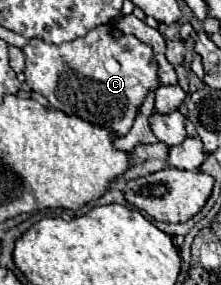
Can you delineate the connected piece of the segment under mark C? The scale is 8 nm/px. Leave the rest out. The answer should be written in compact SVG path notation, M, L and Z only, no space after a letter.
M108 25L62 45L32 39L22 51L26 55L26 83L32 91L44 95L52 109L108 127L118 137L130 131L146 95L160 87L152 47L134 35L112 35Z

